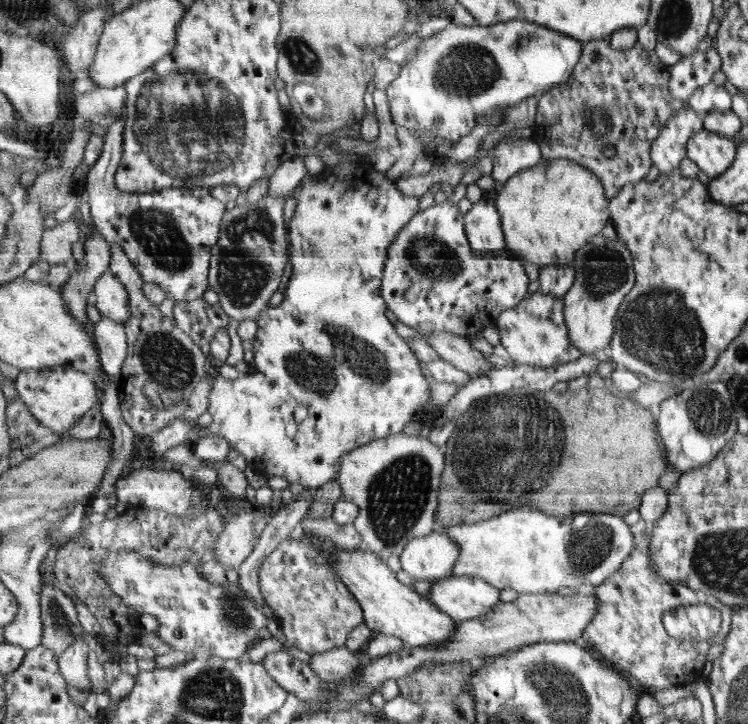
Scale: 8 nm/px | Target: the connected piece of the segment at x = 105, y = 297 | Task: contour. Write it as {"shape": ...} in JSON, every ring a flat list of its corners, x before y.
{"shape":[[107,271,95,288,94,303,102,317,121,324,131,319,130,294,116,274]]}

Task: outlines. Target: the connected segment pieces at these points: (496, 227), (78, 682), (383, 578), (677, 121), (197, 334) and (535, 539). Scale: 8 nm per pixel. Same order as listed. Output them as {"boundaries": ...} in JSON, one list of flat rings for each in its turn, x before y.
{"boundaries":[[[486,198,474,203,467,213,466,230,471,247,480,254,506,249,502,212]],[[85,634,78,637,77,642,70,645,66,652,59,657,61,674,65,676,66,683,81,692,91,689,89,680,89,642]],[[335,545,335,550,338,549,333,568,362,605,363,622,374,634,397,636,405,646,413,648,441,645,455,635,458,626,455,619,441,611,431,600,422,597,414,586,399,582,397,574,373,551,362,548,351,551]],[[687,103,671,116,651,148,652,160,661,174,669,174,679,168,681,160,688,157,689,139,703,129,703,116]],[[204,299,189,303,179,303,173,308,174,318,201,348,206,356,212,355,211,342,221,328,229,328,231,317,221,305,211,305]],[[517,508,479,521,479,524,458,524,444,527,443,530,461,546,462,554,459,555,453,572,455,576,473,576,486,580,501,590,515,588,517,592,529,594,539,594,541,588,545,588,547,592,557,592,567,586,573,591,596,588,619,571,627,557,638,546,629,524,622,516,614,513,577,514,569,518,555,518,539,510]]]}

